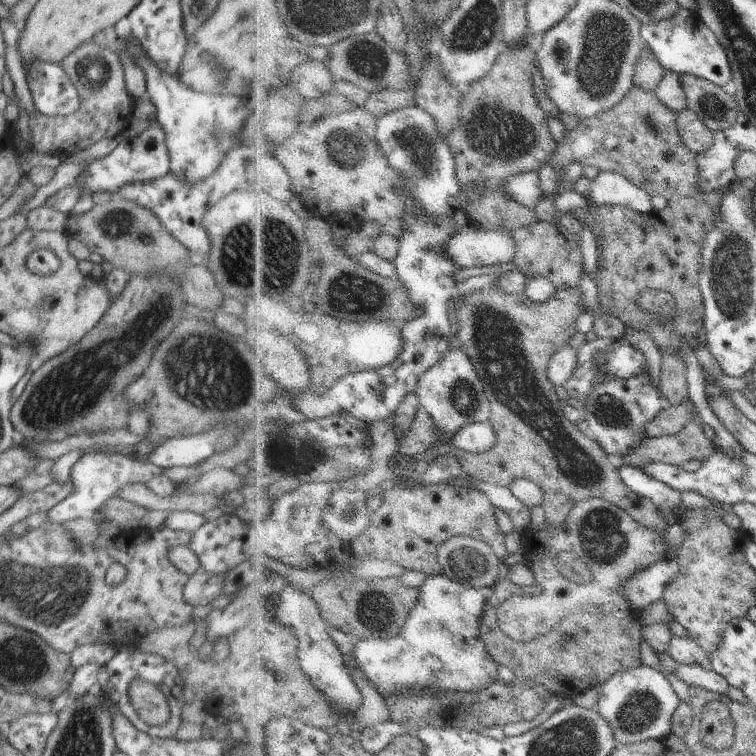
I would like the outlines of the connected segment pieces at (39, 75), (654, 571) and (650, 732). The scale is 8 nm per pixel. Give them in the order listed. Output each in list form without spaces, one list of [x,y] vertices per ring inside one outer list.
[[[57,63],[23,64],[26,82],[36,110],[46,116],[62,116],[80,108],[78,89]]]
[[[677,558],[660,561],[648,570],[632,576],[620,592],[640,612],[652,606],[656,600],[664,598],[668,586],[680,578],[680,568]]]
[[[642,665],[618,672],[604,683],[597,706],[602,716],[614,726],[619,743],[636,744],[670,737],[672,718],[682,701],[672,681],[660,669]]]

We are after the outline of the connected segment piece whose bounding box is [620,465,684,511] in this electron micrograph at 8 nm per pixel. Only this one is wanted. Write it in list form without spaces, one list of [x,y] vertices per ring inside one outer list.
[[[620,465],[620,469],[624,482],[629,488],[632,488],[636,494],[649,498],[661,509],[674,511],[683,505],[682,492],[670,486],[670,484],[650,476],[640,467]]]

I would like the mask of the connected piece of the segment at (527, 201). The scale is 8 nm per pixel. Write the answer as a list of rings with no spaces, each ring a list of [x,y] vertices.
[[[540,171],[512,176],[510,182],[505,186],[506,192],[511,198],[531,209],[536,208],[544,198],[544,186],[542,186]]]

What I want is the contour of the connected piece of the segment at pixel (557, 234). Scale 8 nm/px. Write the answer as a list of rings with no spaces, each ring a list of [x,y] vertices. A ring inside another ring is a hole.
[[[540,221],[537,225],[530,225],[512,231],[518,242],[518,254],[515,264],[519,270],[529,278],[548,276],[554,280],[559,289],[578,286],[585,270],[585,256],[580,246],[581,236],[570,229],[563,228],[558,222]]]

